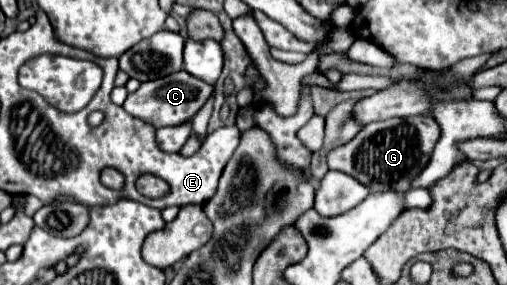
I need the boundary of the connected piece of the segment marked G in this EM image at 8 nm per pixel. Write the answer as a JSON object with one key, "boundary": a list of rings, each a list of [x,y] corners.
{"boundary":[[[410,116],[410,118],[390,118],[386,122],[372,122],[358,132],[350,144],[344,144],[330,152],[328,166],[330,170],[340,170],[344,174],[354,176],[362,184],[366,184],[372,192],[396,190],[404,192],[410,186],[410,180],[426,168],[432,150],[440,138],[440,126],[436,120],[428,116]]]}

